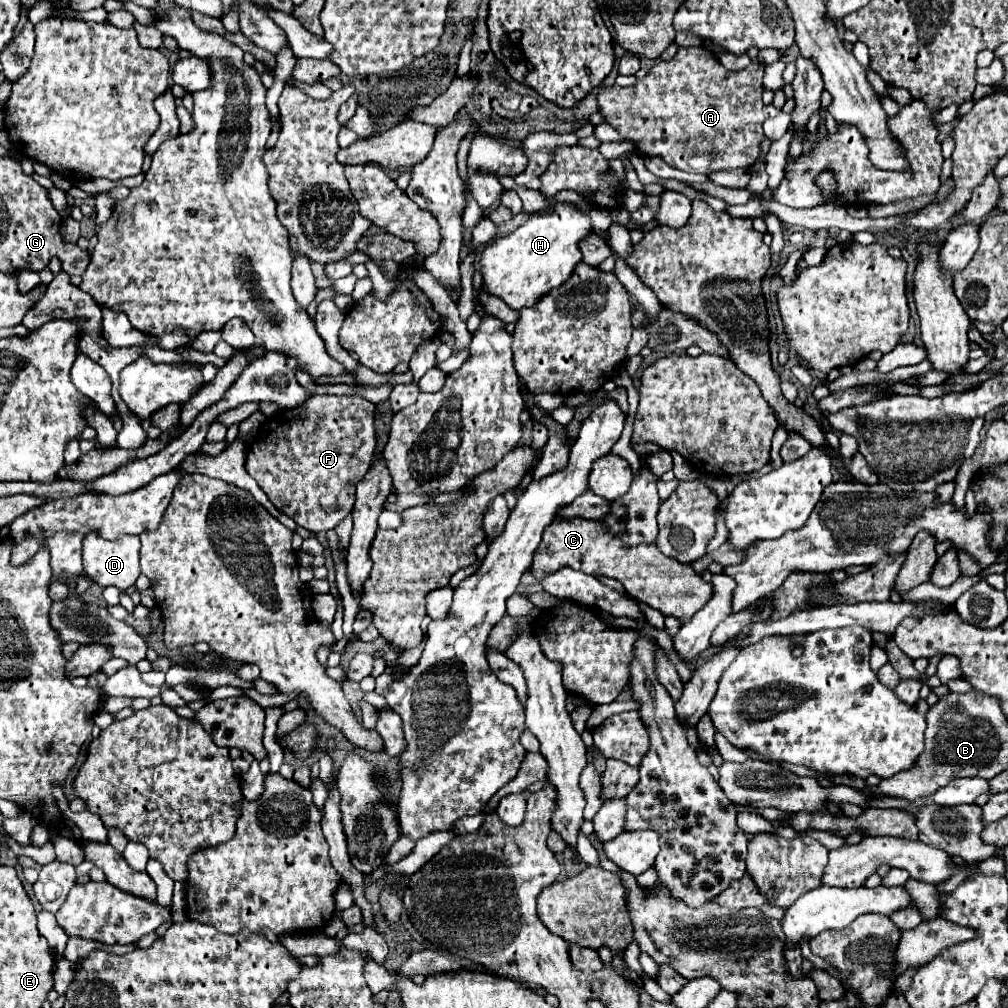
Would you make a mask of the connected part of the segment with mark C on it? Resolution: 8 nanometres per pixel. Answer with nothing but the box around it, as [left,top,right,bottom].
[529,516,713,624]

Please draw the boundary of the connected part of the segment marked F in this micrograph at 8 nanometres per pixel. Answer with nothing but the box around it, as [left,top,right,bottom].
[245,394,377,534]

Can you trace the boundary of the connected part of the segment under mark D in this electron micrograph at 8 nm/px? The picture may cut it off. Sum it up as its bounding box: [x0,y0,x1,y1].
[83,532,141,592]

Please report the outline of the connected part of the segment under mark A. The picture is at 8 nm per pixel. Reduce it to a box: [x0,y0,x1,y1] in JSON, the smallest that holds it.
[599,48,763,174]

